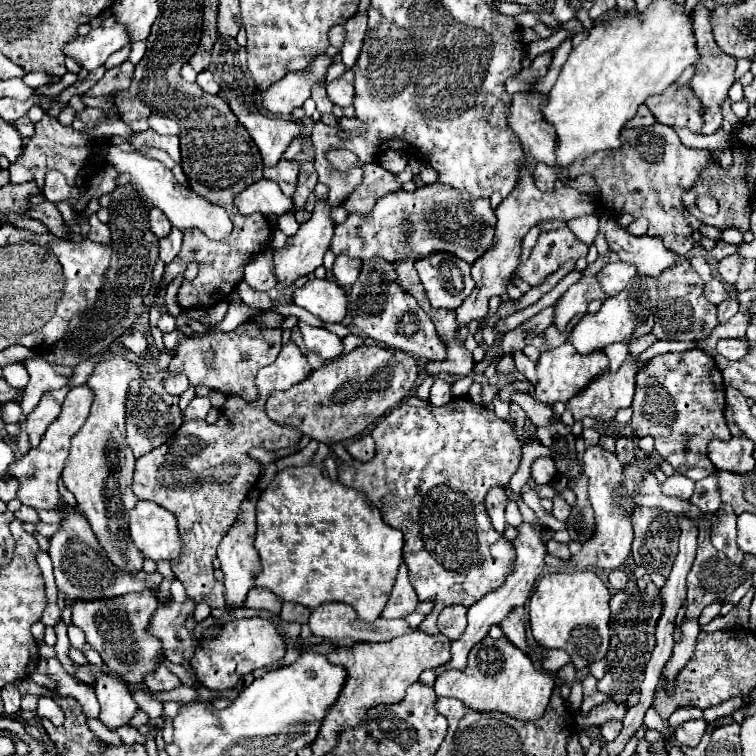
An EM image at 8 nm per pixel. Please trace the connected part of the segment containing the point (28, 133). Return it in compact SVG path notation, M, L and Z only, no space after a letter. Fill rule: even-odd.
M20 118L14 122L14 126L25 140L30 139L35 133L35 126L30 122L30 118Z

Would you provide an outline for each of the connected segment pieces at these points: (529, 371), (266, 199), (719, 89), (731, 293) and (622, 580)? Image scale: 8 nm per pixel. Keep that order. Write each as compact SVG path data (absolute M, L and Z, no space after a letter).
M512 352L512 358L514 358L514 364L516 364L516 370L518 370L528 382L536 384L538 376L536 376L536 366L534 366L534 362L532 362L528 356L524 356L524 352Z
M258 180L256 184L248 186L240 196L236 196L234 204L238 206L240 214L248 216L254 212L260 212L264 216L280 216L294 208L292 198L284 196L280 192L280 186L272 180Z
M696 4L696 8L692 10L692 32L694 32L694 38L696 38L696 48L700 50L700 60L696 62L696 72L690 80L690 88L692 92L696 94L696 98L700 100L702 104L702 118L704 118L704 128L702 128L702 134L712 134L720 128L720 122L722 122L722 102L728 98L728 90L730 86L734 84L734 72L736 72L736 58L728 56L714 40L712 36L712 26L710 26L710 18L712 18L712 12L704 8L704 4Z
M726 284L726 292L728 292L728 300L724 300L724 304L718 304L718 320L720 322L728 322L738 312L738 306L740 306L734 284Z
M612 570L610 574L608 574L608 584L610 584L610 588L614 588L614 590L622 590L624 586L626 586L626 574L622 572L622 570Z

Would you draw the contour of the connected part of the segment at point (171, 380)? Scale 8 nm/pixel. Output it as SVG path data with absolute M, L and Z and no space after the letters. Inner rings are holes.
M168 376L164 380L164 388L168 394L172 396L182 396L186 390L188 390L188 378L186 376Z

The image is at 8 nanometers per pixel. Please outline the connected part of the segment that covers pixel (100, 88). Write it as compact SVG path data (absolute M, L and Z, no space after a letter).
M130 60L122 62L120 66L114 66L110 70L106 70L104 78L100 82L96 82L86 94L88 96L114 96L120 90L126 90L132 82L132 72L134 72L134 64Z

